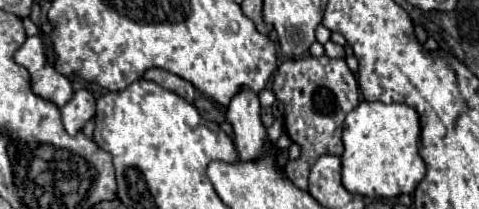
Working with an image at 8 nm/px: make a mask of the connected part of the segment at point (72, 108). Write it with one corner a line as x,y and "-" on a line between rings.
80,89
60,111
62,111
62,123
64,123
66,131
70,135
76,135
78,131
82,131
86,121
90,121
94,117
94,111
96,111
94,97
86,89

